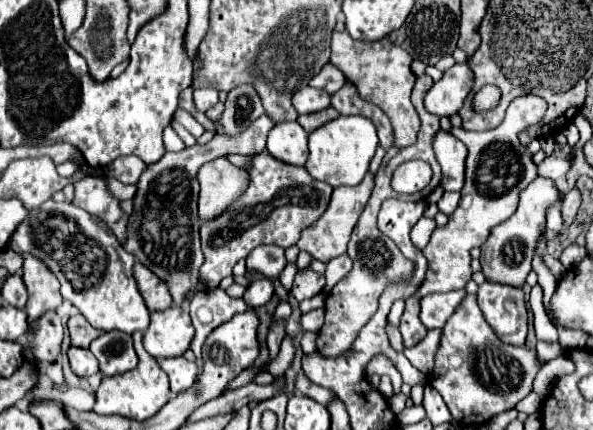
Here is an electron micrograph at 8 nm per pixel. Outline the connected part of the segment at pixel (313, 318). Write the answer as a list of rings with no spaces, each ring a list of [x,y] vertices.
[[[313,310],[309,314],[303,314],[299,320],[299,326],[303,330],[311,330],[311,332],[319,332],[319,328],[323,326],[323,310]]]

